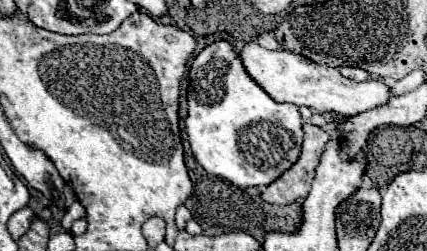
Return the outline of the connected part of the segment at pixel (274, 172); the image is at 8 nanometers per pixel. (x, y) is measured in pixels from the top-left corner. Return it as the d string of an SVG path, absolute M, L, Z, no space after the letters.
M226 39L206 45L192 61L188 71L188 117L186 133L196 161L220 179L226 179L238 187L266 187L278 179L286 169L290 169L300 157L302 147L302 117L296 105L278 103L246 75L238 51Z

